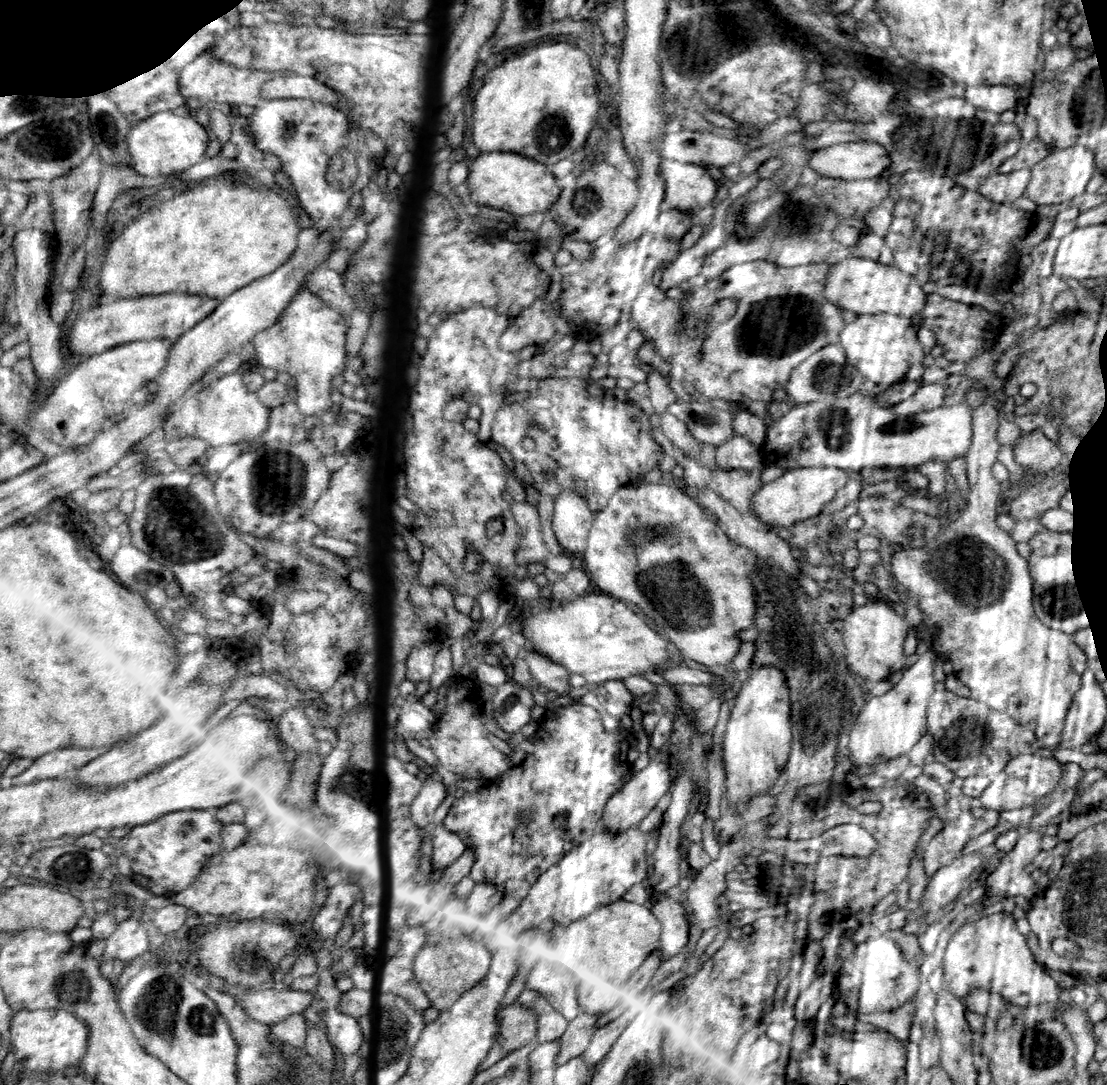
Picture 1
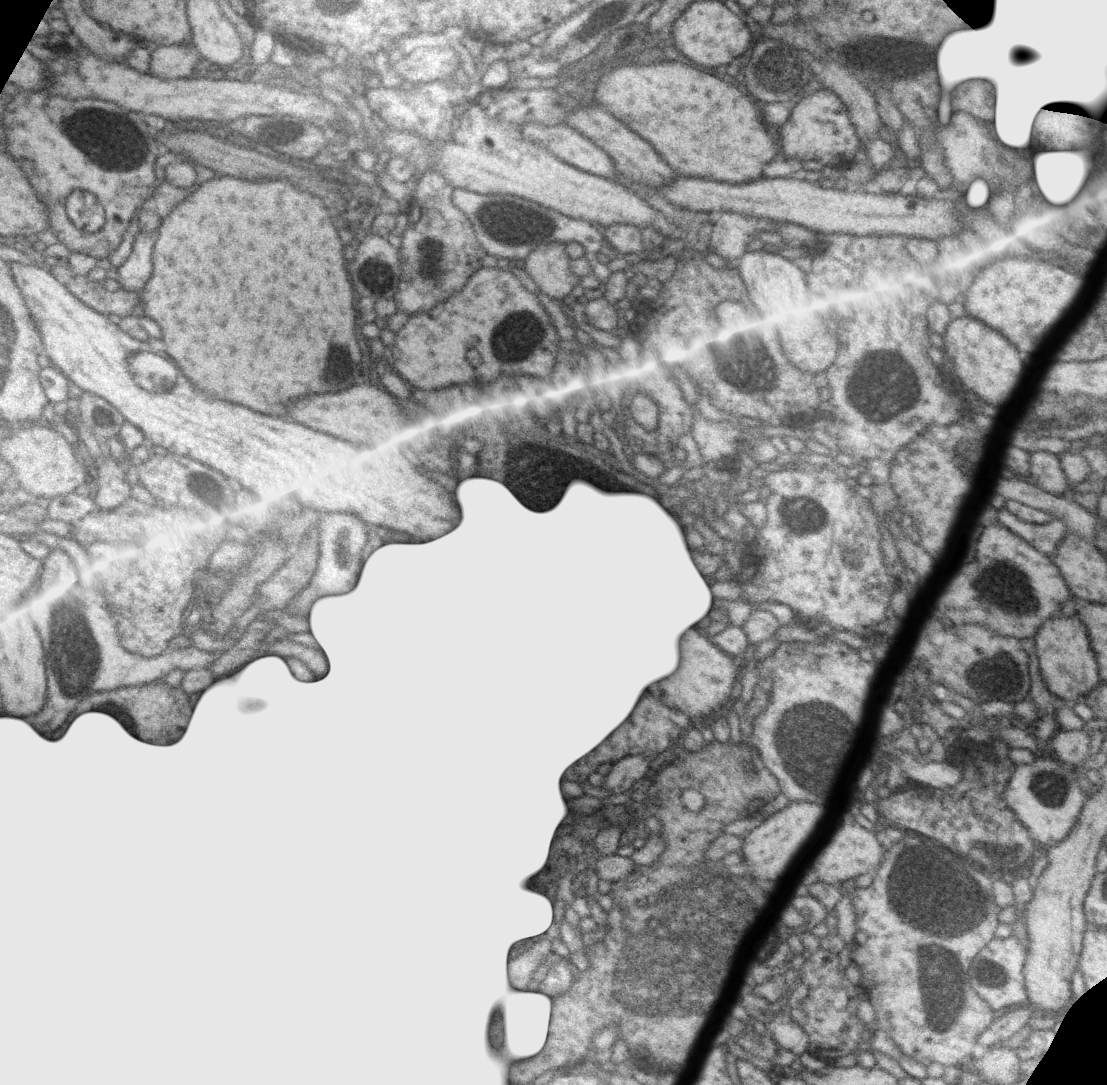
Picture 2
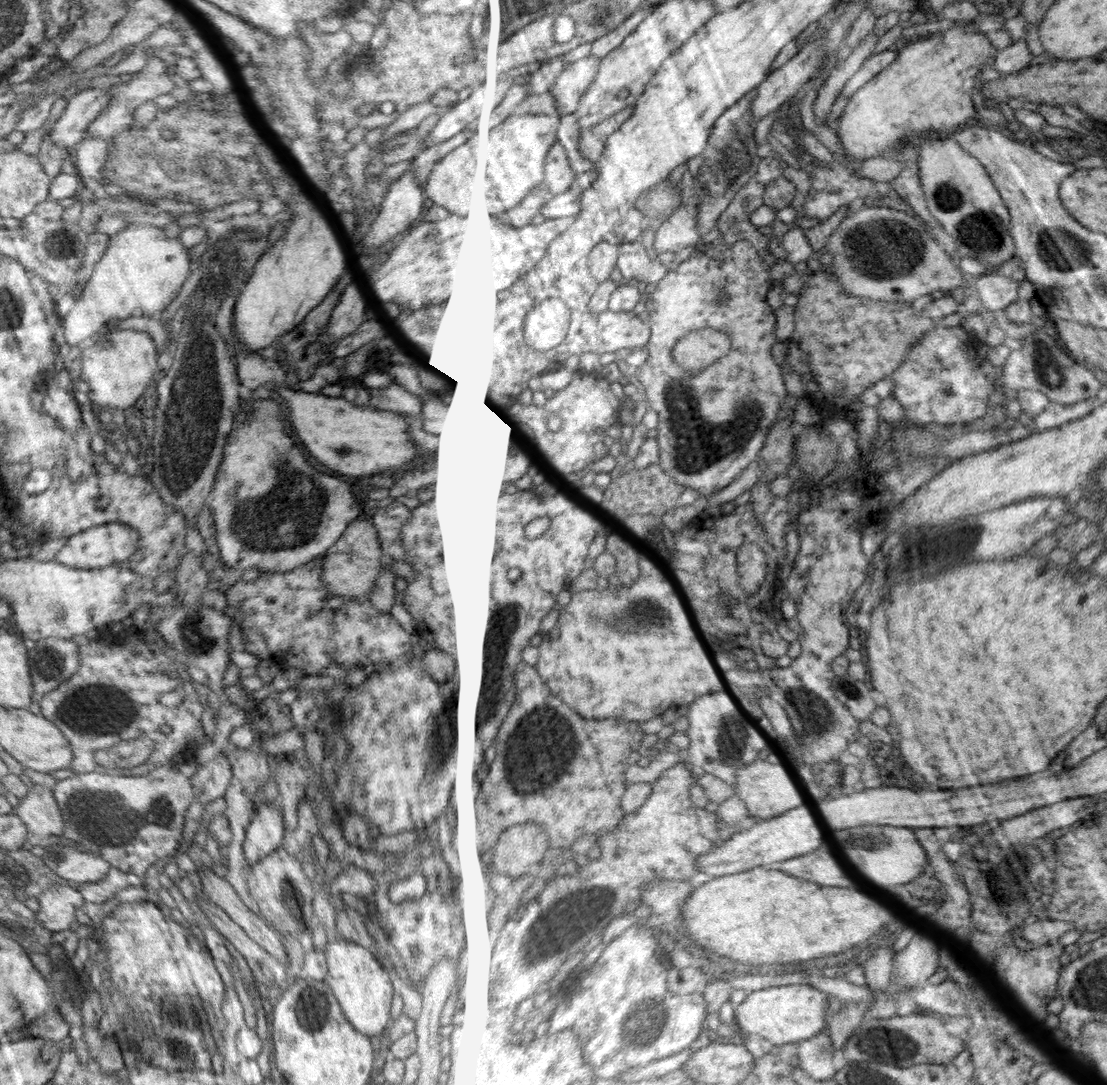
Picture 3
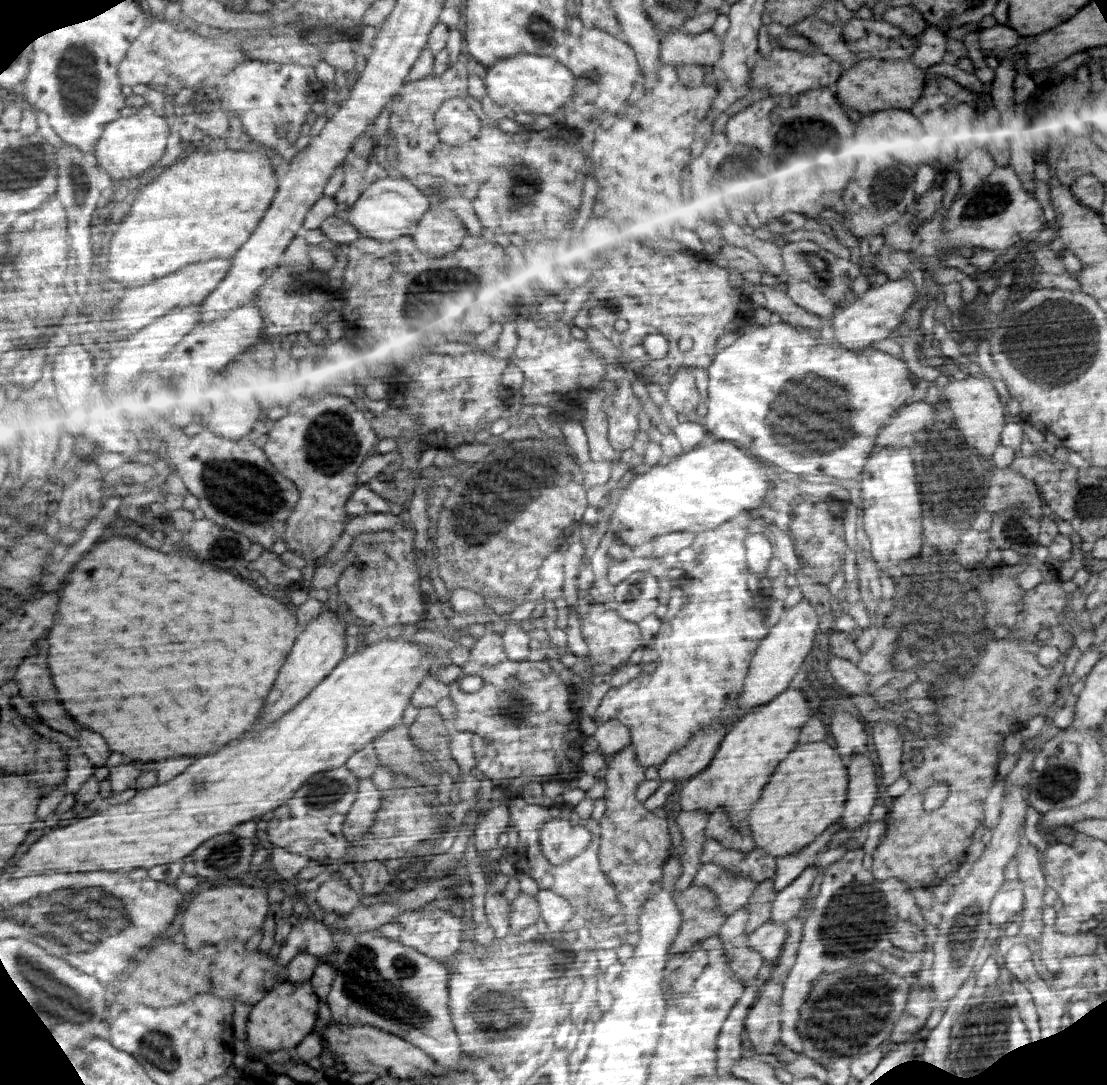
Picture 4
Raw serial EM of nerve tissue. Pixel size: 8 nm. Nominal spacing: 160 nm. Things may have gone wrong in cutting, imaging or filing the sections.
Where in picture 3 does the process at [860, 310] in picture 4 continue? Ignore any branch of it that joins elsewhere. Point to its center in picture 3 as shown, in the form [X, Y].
[102, 546]

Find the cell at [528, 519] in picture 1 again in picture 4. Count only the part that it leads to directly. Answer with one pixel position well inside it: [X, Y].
[621, 409]

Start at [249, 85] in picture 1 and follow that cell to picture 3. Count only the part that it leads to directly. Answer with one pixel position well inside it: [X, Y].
[724, 1066]

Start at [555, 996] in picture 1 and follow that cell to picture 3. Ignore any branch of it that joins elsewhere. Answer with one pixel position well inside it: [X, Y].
[559, 176]

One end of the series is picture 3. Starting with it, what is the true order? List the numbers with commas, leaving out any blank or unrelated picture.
3, 1, 4, 2

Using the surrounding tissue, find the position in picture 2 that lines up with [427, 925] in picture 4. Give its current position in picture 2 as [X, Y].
[156, 630]

